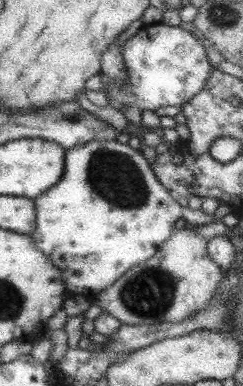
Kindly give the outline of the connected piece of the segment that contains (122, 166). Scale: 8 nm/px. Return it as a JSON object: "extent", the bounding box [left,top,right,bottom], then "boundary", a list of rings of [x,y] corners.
{"extent":[29,140,213,303],"boundary":[[[91,140],[83,145],[65,150],[63,156],[63,174],[59,178],[59,182],[55,186],[51,186],[49,190],[45,190],[41,196],[32,199],[33,207],[35,207],[35,228],[31,230],[29,236],[33,239],[34,246],[47,257],[48,260],[59,270],[63,285],[65,285],[64,298],[68,301],[68,296],[73,295],[77,300],[89,303],[98,292],[104,288],[111,286],[125,271],[129,271],[133,266],[146,262],[151,256],[160,250],[161,245],[172,235],[172,231],[180,223],[187,222],[195,228],[201,227],[203,224],[213,222],[212,215],[207,215],[202,209],[191,210],[188,207],[181,207],[177,201],[171,199],[169,191],[157,181],[157,177],[153,175],[153,171],[149,169],[149,163],[141,155],[140,150],[133,149],[129,145],[121,144],[115,140]]]}

